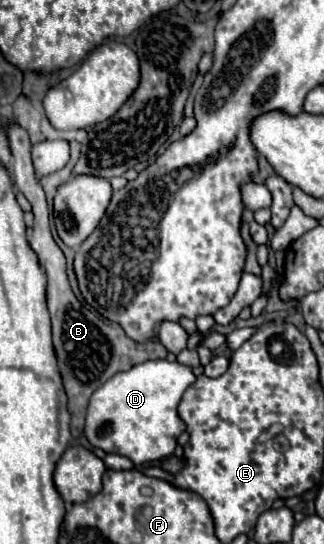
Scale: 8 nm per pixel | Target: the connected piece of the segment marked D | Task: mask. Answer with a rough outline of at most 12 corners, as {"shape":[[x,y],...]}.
{"shape":[[149,360],[95,390],[89,444],[133,464],[171,456],[191,368]]}

